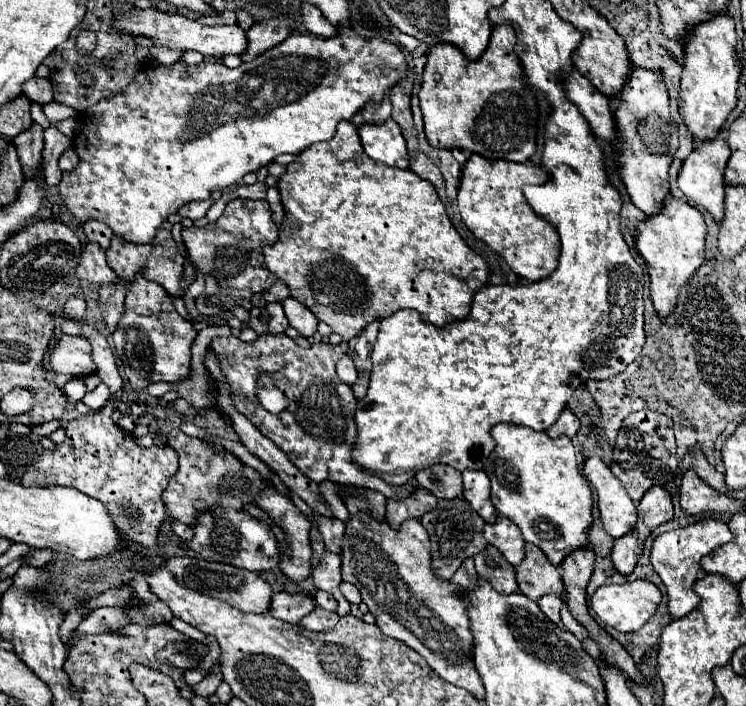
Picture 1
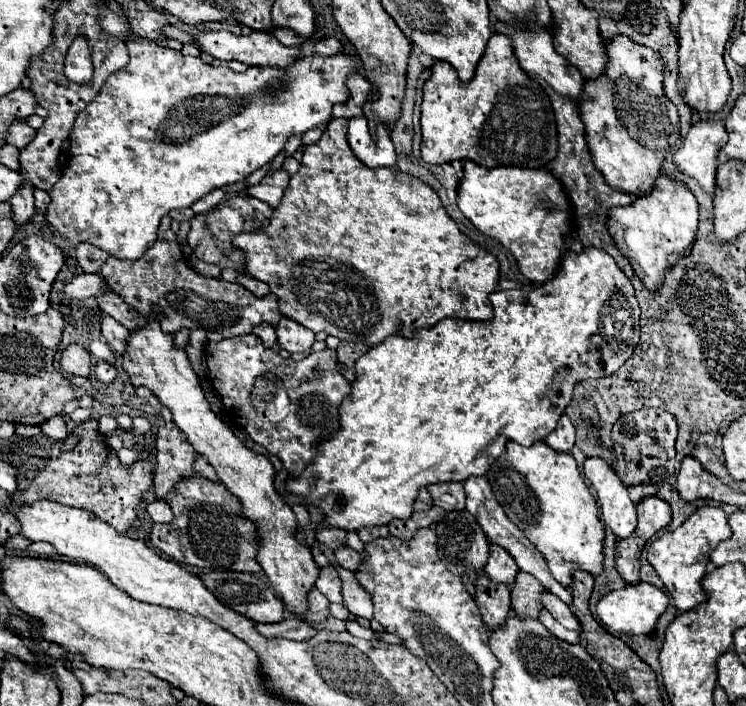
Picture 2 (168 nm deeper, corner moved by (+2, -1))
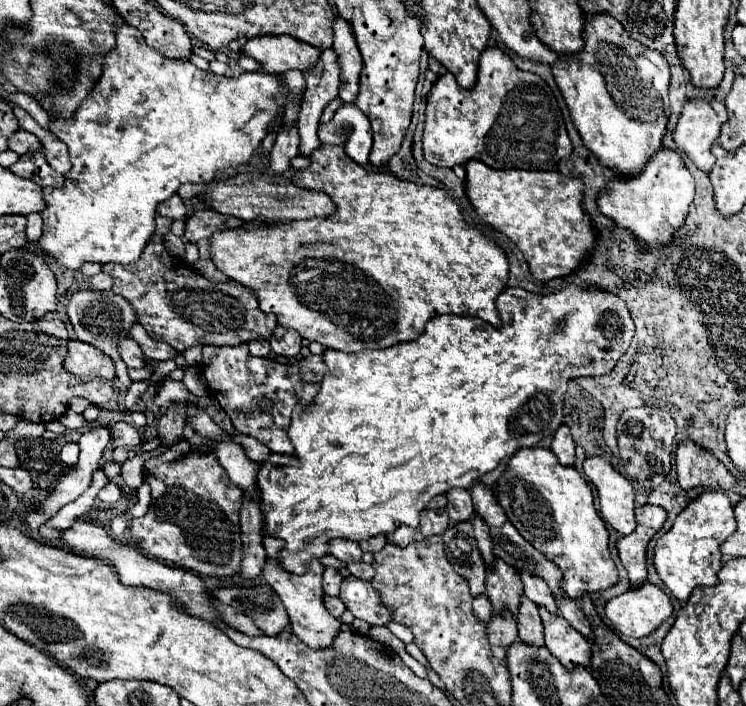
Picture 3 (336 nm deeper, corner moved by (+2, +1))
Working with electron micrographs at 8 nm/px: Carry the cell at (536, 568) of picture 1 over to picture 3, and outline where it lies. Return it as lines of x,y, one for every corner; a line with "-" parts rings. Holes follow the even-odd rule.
522,594
520,598
520,610
516,622
518,622
518,636
522,638
522,642
530,642
534,646
544,644
544,628
538,614
538,606
530,602
526,594

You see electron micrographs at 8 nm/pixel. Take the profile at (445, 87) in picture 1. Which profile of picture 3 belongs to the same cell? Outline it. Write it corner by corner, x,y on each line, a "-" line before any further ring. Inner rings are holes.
488,46
480,56
478,82
472,90
464,90
460,84
456,84
456,78
450,72
440,74
434,82
432,90
428,92
422,150
424,158
430,164
444,168
452,168
454,164
466,164
468,160
482,160
492,168
556,170
556,164
570,154
572,144
550,86
540,76
526,74
516,68
512,58
502,48

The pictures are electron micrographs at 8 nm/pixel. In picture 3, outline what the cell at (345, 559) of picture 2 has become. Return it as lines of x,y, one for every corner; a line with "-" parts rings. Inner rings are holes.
362,560
360,562
350,562
350,564
346,564
346,568
352,576
356,576
360,580
370,580
374,576
374,568
370,564
362,562

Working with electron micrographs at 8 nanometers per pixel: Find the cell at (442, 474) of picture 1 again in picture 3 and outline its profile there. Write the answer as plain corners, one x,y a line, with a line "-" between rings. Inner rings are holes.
450,488
448,494
448,504
446,504
446,512
454,522
462,522
472,518
474,514
474,506
472,506
472,498
470,492
464,488

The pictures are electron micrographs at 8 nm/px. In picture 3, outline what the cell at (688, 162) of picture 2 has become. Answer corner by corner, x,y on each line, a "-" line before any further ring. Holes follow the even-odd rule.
718,100
684,102
682,116
674,130
674,142
696,164
696,168
700,168
706,174
714,166
714,156
710,148
718,140
724,122
726,122
726,106
722,102

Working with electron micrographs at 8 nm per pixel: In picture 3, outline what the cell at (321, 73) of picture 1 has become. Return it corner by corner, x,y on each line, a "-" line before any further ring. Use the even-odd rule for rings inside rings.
118,24
118,28
116,28
116,46
108,54
108,58
104,62
102,78
94,86
94,90
82,100
80,108
76,110
76,114
72,118
50,122
50,132
56,134
70,150
72,170
64,176
66,180
64,180
62,188
44,188
42,190
42,196
44,196
44,202
46,202
46,208
42,210
44,232
42,232
40,240
38,240
42,252
54,256
62,266
72,268
72,270
80,268
84,262
100,262
100,264
106,264
106,262
134,264
134,262
138,262
142,250
146,248
146,244
154,236
154,230
156,230
154,218
156,218
158,204
162,204
168,198
172,198
182,184
188,184
188,182
212,182
224,170
248,164
252,154
258,150
262,140
272,130
274,122
282,114
282,110
288,104
288,100
290,100
290,92
288,92
288,88
286,88
284,80
282,80
282,74
268,74
268,72
258,70
258,72
244,72
238,78
218,76
214,72
206,72
206,70
196,68
188,60
166,58
164,54
160,54
158,50
154,50
152,46
146,44
146,40
144,40
144,36
142,36
142,32
138,28
134,28
130,24

